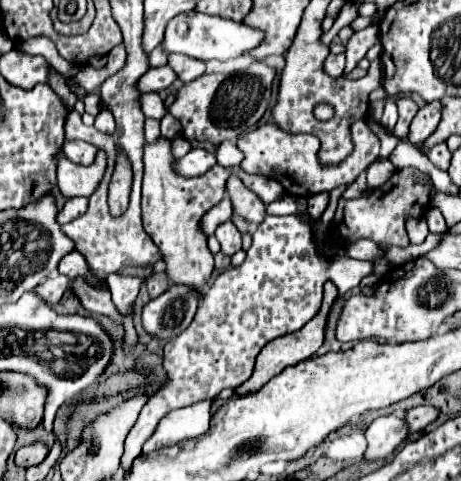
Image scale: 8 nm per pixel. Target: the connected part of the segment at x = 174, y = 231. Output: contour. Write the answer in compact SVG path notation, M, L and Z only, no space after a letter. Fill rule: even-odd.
M159 138L157 142L147 144L145 142L145 176L143 176L143 226L145 232L151 236L151 240L159 246L163 260L167 264L165 272L173 284L189 284L191 288L197 288L203 292L207 278L213 272L213 254L207 248L207 238L201 234L201 218L211 210L225 192L225 182L231 174L243 174L243 182L259 194L259 198L265 204L271 204L273 200L281 198L285 194L283 186L269 176L261 174L245 174L243 170L225 168L221 164L213 166L205 176L197 178L185 178L179 176L173 170L173 152L171 152L171 140Z

